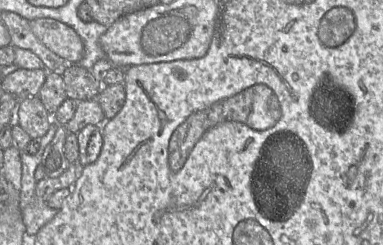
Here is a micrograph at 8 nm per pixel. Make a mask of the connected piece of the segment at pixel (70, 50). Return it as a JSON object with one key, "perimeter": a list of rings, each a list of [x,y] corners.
{"perimeter":[[[52,18],[30,21],[37,39],[68,64],[77,64],[84,55],[84,45],[79,35],[68,25]]]}

